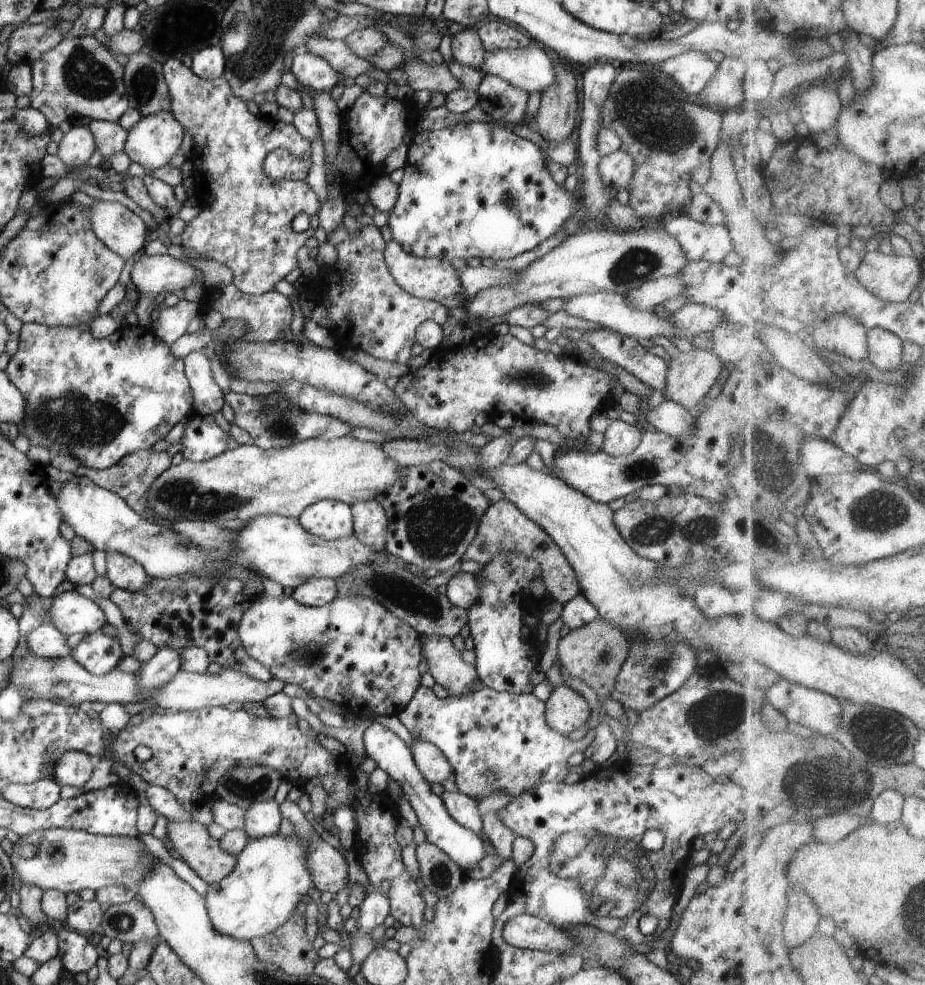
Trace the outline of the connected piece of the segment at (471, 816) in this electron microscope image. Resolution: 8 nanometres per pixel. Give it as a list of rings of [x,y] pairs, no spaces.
[[[458,789],[444,791],[441,796],[450,816],[462,826],[472,830],[478,836],[482,835],[483,818],[478,814],[478,802],[468,795],[462,794]]]

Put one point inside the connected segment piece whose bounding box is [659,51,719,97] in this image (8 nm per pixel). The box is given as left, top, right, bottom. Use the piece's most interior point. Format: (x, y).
(692, 70)

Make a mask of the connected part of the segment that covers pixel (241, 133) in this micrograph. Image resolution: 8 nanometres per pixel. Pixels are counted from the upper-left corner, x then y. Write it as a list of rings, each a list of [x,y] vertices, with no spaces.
[[[168,59],[162,65],[171,98],[169,111],[193,137],[193,150],[190,154],[195,178],[193,195],[201,209],[197,218],[187,222],[188,225],[181,234],[182,246],[228,266],[233,272],[233,285],[243,293],[258,296],[271,291],[278,281],[296,268],[296,252],[315,233],[310,228],[301,233],[295,232],[291,227],[292,220],[300,212],[305,212],[310,217],[317,214],[321,205],[305,181],[274,180],[265,173],[263,162],[278,147],[288,149],[295,157],[308,159],[311,156],[310,141],[292,123],[250,113],[246,101],[232,94],[229,82],[224,77],[201,79],[179,59]]]

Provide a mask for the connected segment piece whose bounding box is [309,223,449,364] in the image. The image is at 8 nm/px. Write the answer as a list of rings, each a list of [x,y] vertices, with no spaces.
[[[341,223],[327,236],[327,242],[336,247],[338,260],[334,267],[321,270],[315,279],[309,279],[318,290],[318,295],[312,298],[322,303],[330,315],[332,324],[328,330],[350,352],[363,350],[374,358],[408,364],[415,330],[428,319],[443,326],[449,316],[446,307],[436,301],[410,296],[394,282],[383,253],[387,242],[376,225],[364,225],[358,236],[350,236]]]

